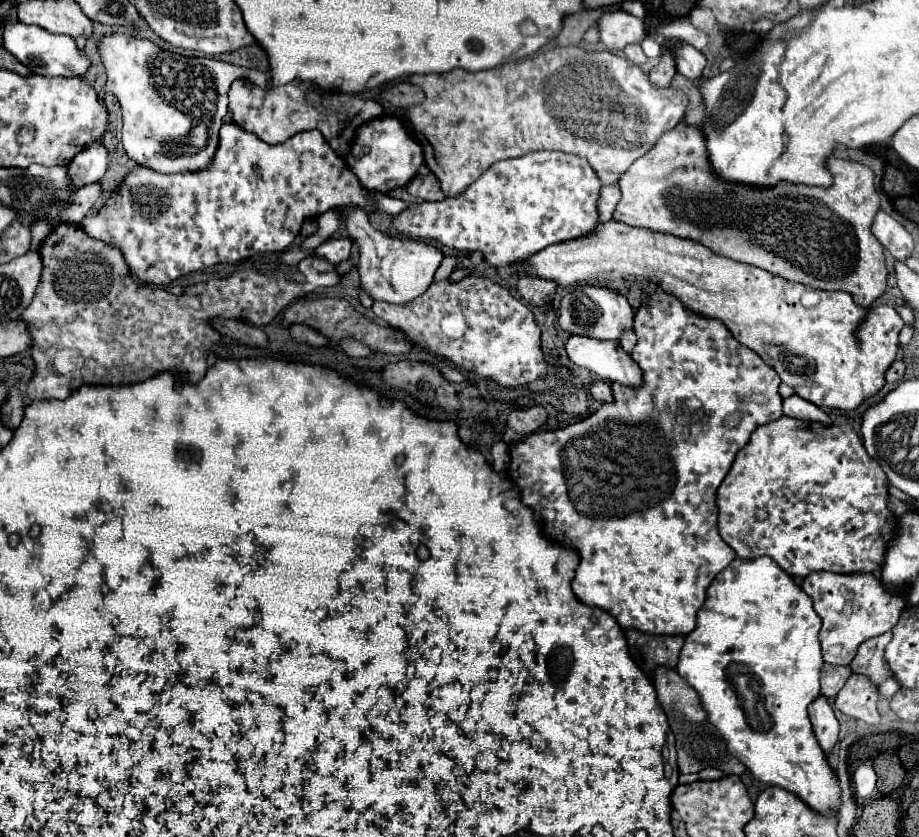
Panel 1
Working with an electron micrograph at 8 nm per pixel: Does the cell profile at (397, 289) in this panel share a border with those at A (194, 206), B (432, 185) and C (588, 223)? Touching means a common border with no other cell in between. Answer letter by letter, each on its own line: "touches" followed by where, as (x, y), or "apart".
A: touches (355, 206)
B: apart
C: touches (417, 240)

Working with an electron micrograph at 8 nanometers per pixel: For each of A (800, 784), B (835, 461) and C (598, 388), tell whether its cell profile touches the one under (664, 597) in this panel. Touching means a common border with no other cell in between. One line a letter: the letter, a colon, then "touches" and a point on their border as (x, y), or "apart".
A: touches (706, 594)
B: touches (723, 479)
C: touches (613, 396)

